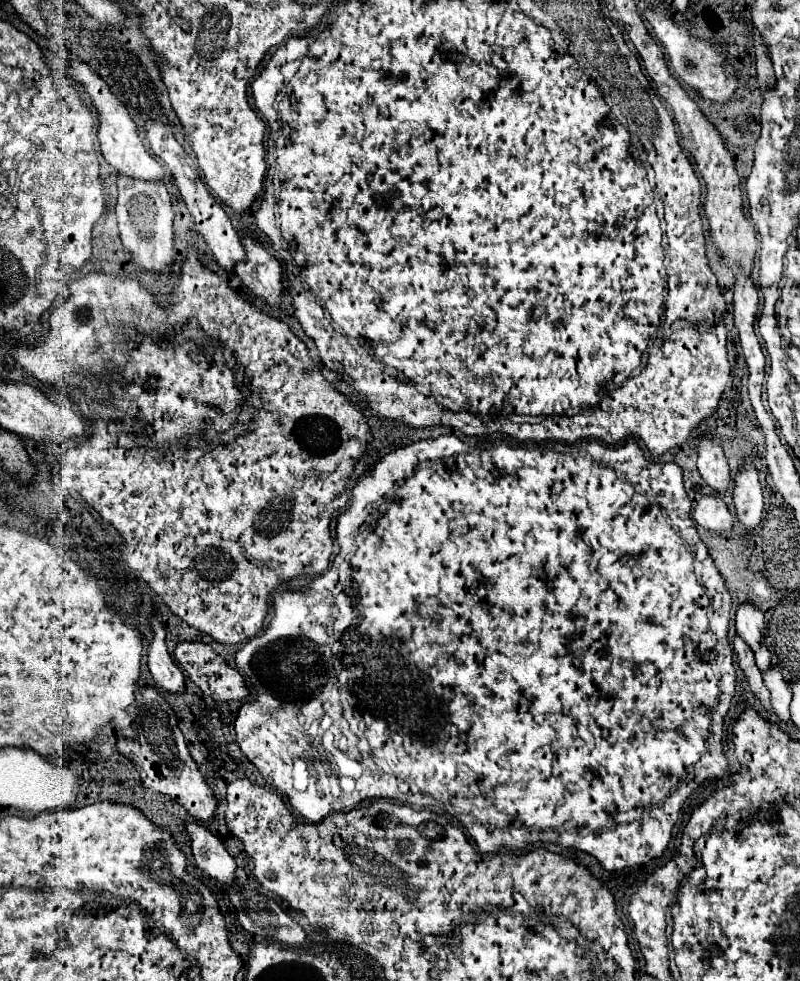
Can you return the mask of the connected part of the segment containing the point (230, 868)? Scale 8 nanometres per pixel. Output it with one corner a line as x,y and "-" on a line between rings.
193,819
183,821
183,827
191,837
191,851
195,857
195,865
203,869
207,875
215,877
223,887
231,887
237,865
223,847
221,839

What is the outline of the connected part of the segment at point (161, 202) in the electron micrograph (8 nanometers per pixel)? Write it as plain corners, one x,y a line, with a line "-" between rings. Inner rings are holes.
117,175
117,221
123,245
131,251
137,265
147,271
159,271
169,277
169,265
173,261
173,209
167,187
163,181
139,181
135,177

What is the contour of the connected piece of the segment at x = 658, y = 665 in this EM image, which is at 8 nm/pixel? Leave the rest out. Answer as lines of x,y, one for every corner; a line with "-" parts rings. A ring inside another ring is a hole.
427,439
427,441
419,441
419,443
413,443
413,445
409,445
409,447
403,447
403,449
397,449
397,451
393,451
393,453
389,453
389,455
385,455
385,457
383,457
383,459
381,459
381,461
379,461
379,463
377,463
377,465
375,465
375,469
373,469
373,471
369,471
369,473
367,473
367,475
365,475
365,477
361,477
361,479
359,479
359,483
357,483
357,485
355,485
355,489
353,489
353,491
352,491
352,497
351,497
351,498
349,498
349,499
350,499
350,504
349,504
349,506
348,506
348,507
347,507
347,511
343,511
343,513
341,513
341,515
339,515
339,516
338,516
338,517
333,517
333,518
332,518
332,519
331,519
331,523
330,523
330,530
331,530
331,532
332,532
332,535
333,535
333,538
334,538
334,540
335,540
335,549
334,549
334,551
333,551
333,553
332,553
332,554
331,554
331,557
330,557
330,563
329,563
329,566
328,566
328,568
327,568
327,571
325,571
325,573
321,573
321,575
317,575
317,577
310,577
310,583
309,583
309,585
307,585
307,587
305,587
305,589
301,589
301,591
287,591
287,589
285,589
285,591
275,591
275,593
273,593
273,597
271,597
271,599
273,599
273,601
271,601
271,605
273,605
273,619
271,619
271,623
269,623
269,627
267,627
267,629
265,629
265,631
263,631
263,633
259,633
259,635
255,635
255,637
253,637
253,639
251,639
251,641
249,641
249,643
247,643
247,645
245,645
245,647
243,647
243,649
241,649
241,651
239,651
239,653
237,653
237,667
239,667
239,669
241,669
241,673
243,673
243,675
245,675
245,677
247,677
247,683
249,683
249,687
251,687
251,691
253,691
253,695
255,695
255,699
253,699
253,701
249,701
249,703
243,703
243,705
241,705
241,707
239,707
239,713
237,713
237,719
235,719
235,733
237,733
237,743
239,743
239,747
241,747
241,751
243,751
243,755
245,755
245,757
247,757
247,759
249,759
249,761
251,761
251,763
253,763
253,765
255,765
255,767
257,767
257,769
259,769
259,771
261,771
261,775
263,775
263,777
265,777
265,781
267,781
267,783
269,783
269,785
271,785
271,787
275,787
275,789
277,789
277,791
281,791
281,793
283,793
283,795
287,795
287,799
289,799
289,803
291,803
291,807
293,807
293,809
295,809
295,811
297,811
297,813
301,813
301,815
303,815
303,817
305,817
305,819
307,819
307,821
309,821
309,823
319,823
319,821
321,821
321,819
325,819
325,817
327,817
327,815
329,815
329,813
333,813
333,811
349,811
349,809
353,809
353,807
355,807
355,805
359,805
359,803
361,803
361,801
369,801
369,799
393,799
393,801
397,801
397,803
407,803
407,805
413,805
413,807
435,807
435,809
437,809
437,801
439,801
439,807
445,807
445,809
447,809
447,813
453,813
453,811
457,811
457,821
459,821
459,823
463,823
463,825
465,825
465,827
467,827
467,825
469,825
469,823
477,823
477,825
481,825
481,827
485,827
485,828
479,828
479,829
478,829
478,830
477,830
477,831
476,831
476,832
475,832
475,833
476,833
476,834
475,834
475,836
474,836
474,838
473,838
473,837
472,837
472,839
473,839
473,840
474,840
474,841
475,841
475,843
476,843
476,845
477,845
477,847
478,847
478,850
479,850
479,851
481,851
481,853
495,853
495,851
503,851
503,849
525,849
525,847
511,847
511,845
531,845
531,843
557,843
557,845
561,845
561,847
575,847
575,849
579,849
579,851
585,851
585,853
589,853
589,855
593,855
593,857
595,857
595,859
597,859
597,861
599,861
599,863
601,863
601,865
603,865
603,869
607,869
607,871
619,871
619,869
623,869
623,867
637,867
637,865
643,865
643,863
647,863
647,861
651,861
651,859
653,859
653,857
657,857
657,855
661,855
661,853
663,853
663,851
665,851
665,847
667,847
667,845
669,845
669,839
671,839
671,829
673,829
673,825
675,825
675,821
677,821
677,817
679,817
679,809
681,809
681,805
683,805
683,803
685,803
685,799
687,799
687,797
689,797
689,795
691,795
691,791
694,791
694,790
696,790
696,789
697,789
697,788
698,788
698,787
700,787
700,786
701,786
701,785
703,785
703,784
704,784
704,782
706,782
706,781
703,781
703,779
707,779
707,780
708,780
708,781
713,781
713,780
712,780
712,779
711,779
711,778
710,778
710,777
712,777
712,776
711,776
711,775
713,775
713,774
715,774
715,771
719,771
719,777
723,777
723,775
725,775
725,773
727,773
727,771
722,771
722,768
725,768
725,769
726,769
726,768
729,768
729,769
730,769
730,770
729,770
729,772
730,772
730,771
732,771
732,770
731,770
731,768
730,768
730,767
729,767
729,766
727,766
727,760
726,760
726,757
725,757
725,755
724,755
724,751
723,751
723,745
722,745
722,736
723,736
723,717
725,717
725,713
727,713
727,711
729,711
729,705
731,705
731,699
733,699
733,695
735,695
735,667
733,667
733,647
731,647
731,643
729,643
729,639
727,639
727,629
729,629
729,615
731,615
731,597
729,597
729,593
727,593
727,589
725,589
725,581
723,581
723,579
721,579
721,575
719,575
719,571
717,571
717,567
715,567
715,565
713,565
713,559
711,559
711,557
709,557
709,553
705,553
705,551
707,551
707,547
703,547
703,545
705,545
705,543
703,543
703,541
701,541
701,539
699,539
699,535
697,535
697,529
695,529
695,523
693,523
693,521
691,521
691,499
689,499
689,497
687,497
687,493
685,493
685,487
683,487
683,473
681,473
681,467
679,467
679,465
677,465
677,463
655,463
655,461
649,461
649,459
647,459
647,457
645,457
645,455
643,455
643,451
641,451
641,447
639,447
639,445
637,445
637,443
635,443
635,441
633,441
633,439
629,439
629,441
625,441
625,445
619,445
619,447
607,447
607,445
601,445
601,443
597,443
597,441
589,441
589,443
587,443
587,441
579,441
579,443
573,443
573,445
565,445
565,443
563,443
563,445
559,445
559,443
557,443
557,445
553,445
553,447
533,447
533,449
525,449
525,447
517,447
517,449
515,449
515,447
509,447
509,445
501,445
501,447
495,447
495,449
491,449
491,451
479,451
479,449
467,449
467,451
459,451
459,453
451,453
451,455
447,455
447,457
441,457
441,455
437,455
437,451
435,451
435,455
433,455
433,443
437,443
437,441
441,441
441,439
435,439
435,441
433,441
433,439
-
403,465
405,465
405,469
407,469
407,465
413,465
413,481
395,481
395,479
403,479
403,473
405,473
405,471
403,471

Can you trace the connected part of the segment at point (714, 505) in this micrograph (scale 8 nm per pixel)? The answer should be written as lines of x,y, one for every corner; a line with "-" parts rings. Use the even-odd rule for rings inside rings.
705,495
693,509
693,519
695,523
699,523
709,531
725,533
725,535
731,533
733,517
721,495

